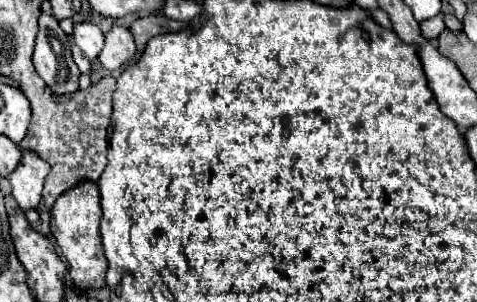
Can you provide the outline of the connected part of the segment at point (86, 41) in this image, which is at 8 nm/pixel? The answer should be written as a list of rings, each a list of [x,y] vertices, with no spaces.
[[[81,22],[73,26],[73,38],[75,38],[75,44],[87,56],[87,60],[95,62],[97,54],[103,50],[103,44],[105,44],[103,32],[91,22]]]

